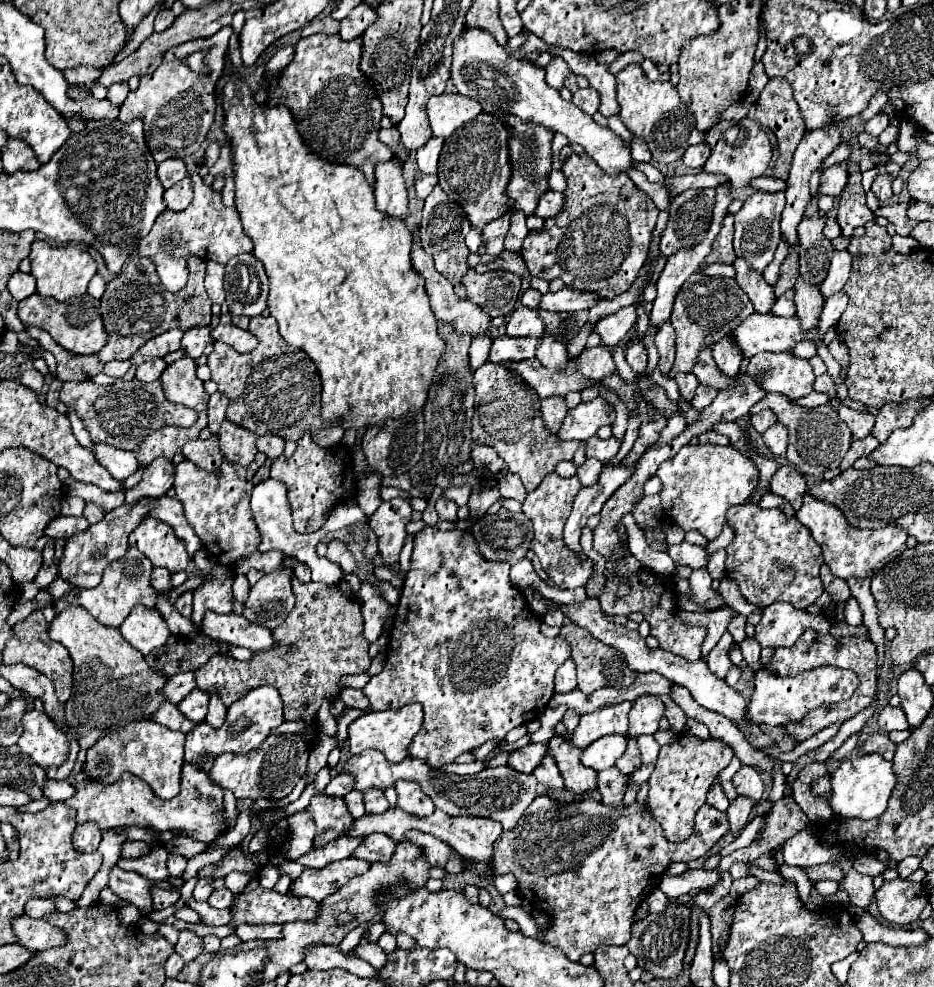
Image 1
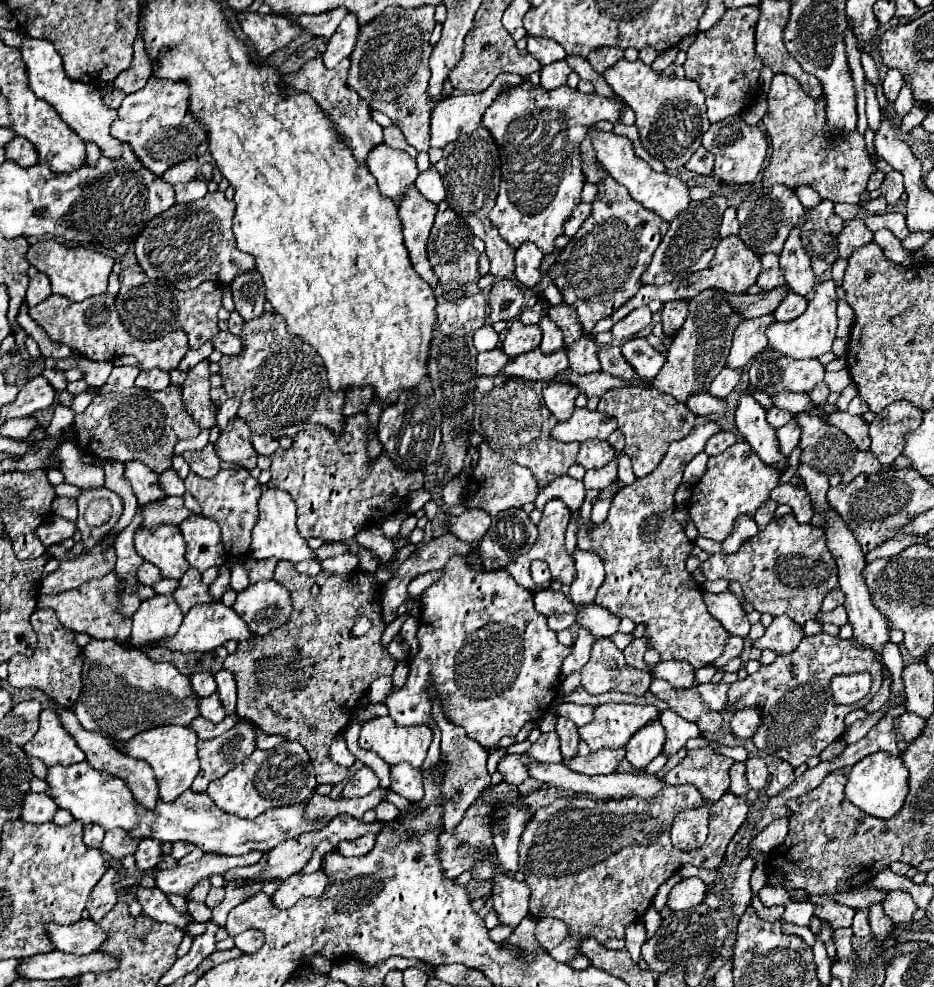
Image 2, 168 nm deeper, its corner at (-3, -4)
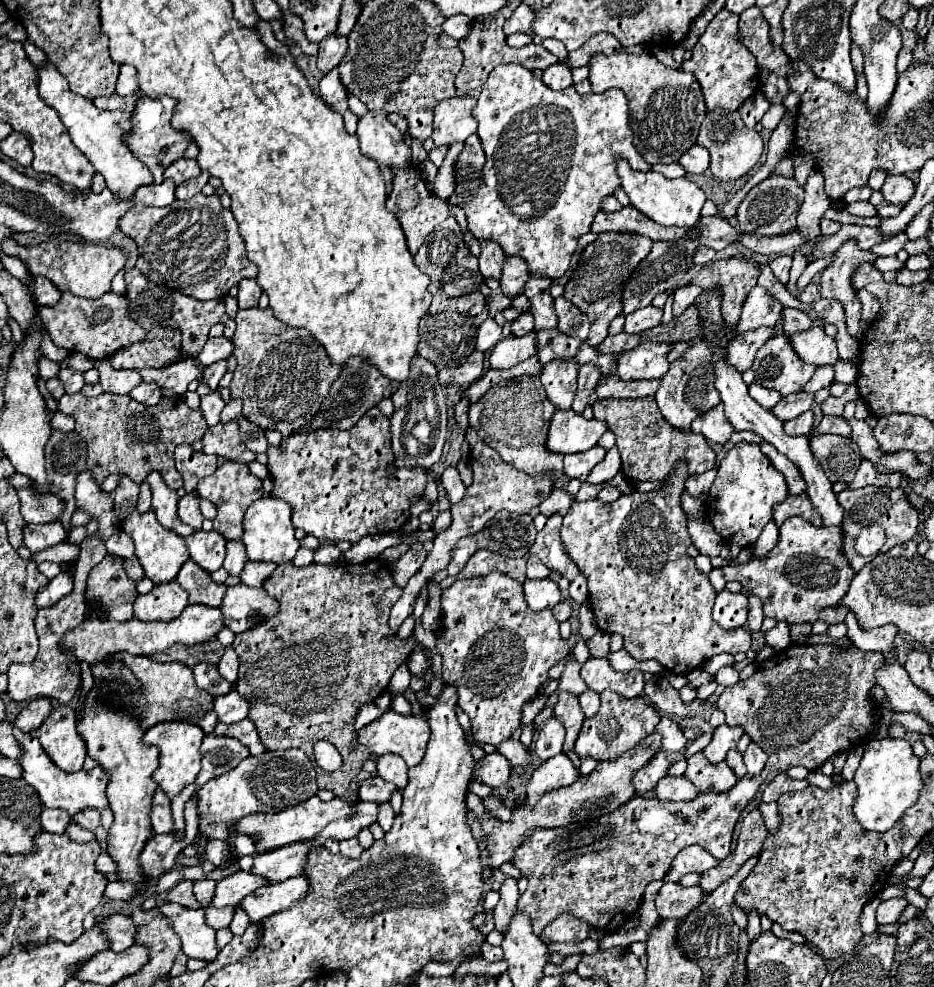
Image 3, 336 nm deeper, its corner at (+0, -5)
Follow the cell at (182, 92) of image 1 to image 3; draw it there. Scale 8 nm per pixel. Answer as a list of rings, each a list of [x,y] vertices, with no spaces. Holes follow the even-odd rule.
[[[145,95],[139,97],[137,101],[137,109],[133,109],[131,113],[131,131],[125,133],[123,141],[125,145],[137,153],[137,157],[149,167],[153,181],[161,183],[163,181],[163,171],[177,159],[183,157],[185,149],[191,143],[189,133],[181,133],[177,129],[171,127],[171,115],[175,109],[175,103],[171,97],[159,97],[159,99],[149,99]]]

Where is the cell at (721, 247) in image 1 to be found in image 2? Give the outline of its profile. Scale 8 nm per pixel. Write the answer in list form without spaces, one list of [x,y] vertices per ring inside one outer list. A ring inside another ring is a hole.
[[[728,236],[720,242],[720,246],[716,248],[714,260],[710,262],[708,268],[704,268],[702,272],[694,272],[690,274],[686,280],[674,280],[672,284],[664,284],[660,288],[652,288],[652,286],[642,286],[638,290],[636,296],[632,296],[632,300],[628,300],[628,304],[620,306],[622,312],[630,314],[632,310],[640,308],[640,306],[648,306],[648,302],[652,300],[662,300],[662,302],[670,302],[670,300],[690,300],[694,296],[698,296],[700,292],[708,290],[708,288],[716,288],[716,290],[726,290],[726,292],[734,292],[734,294],[746,294],[750,286],[756,284],[756,278],[760,274],[760,256],[756,256],[756,252],[752,252],[750,248],[744,246],[744,242],[738,236]]]

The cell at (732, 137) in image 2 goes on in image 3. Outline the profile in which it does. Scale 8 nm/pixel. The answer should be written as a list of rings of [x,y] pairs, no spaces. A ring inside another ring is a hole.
[[[715,109],[715,111],[707,113],[707,117],[701,125],[699,137],[697,137],[697,145],[705,147],[711,153],[709,169],[711,169],[713,177],[719,181],[733,181],[733,179],[747,175],[763,153],[761,135],[755,129],[745,127],[745,123],[741,121],[737,111],[727,111],[727,109]]]

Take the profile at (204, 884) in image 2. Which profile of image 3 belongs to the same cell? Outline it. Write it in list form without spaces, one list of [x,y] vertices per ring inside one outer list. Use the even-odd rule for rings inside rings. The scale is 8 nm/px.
[[[183,879],[179,881],[169,893],[167,893],[167,901],[189,907],[189,909],[201,909],[201,903],[193,897],[193,881]]]

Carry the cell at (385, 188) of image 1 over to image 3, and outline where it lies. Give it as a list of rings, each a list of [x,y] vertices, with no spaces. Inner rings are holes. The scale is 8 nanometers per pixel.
[[[369,111],[365,117],[361,117],[357,125],[357,137],[359,137],[361,153],[373,159],[375,163],[379,163],[381,167],[387,167],[387,169],[409,169],[411,167],[411,147],[405,143],[399,129],[387,121],[385,113]]]

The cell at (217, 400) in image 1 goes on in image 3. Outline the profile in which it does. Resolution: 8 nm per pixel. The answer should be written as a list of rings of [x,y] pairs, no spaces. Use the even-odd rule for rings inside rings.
[[[231,399],[231,401],[225,405],[223,413],[221,413],[221,423],[229,423],[229,421],[237,419],[239,415],[241,415],[241,401],[239,401],[239,399]]]

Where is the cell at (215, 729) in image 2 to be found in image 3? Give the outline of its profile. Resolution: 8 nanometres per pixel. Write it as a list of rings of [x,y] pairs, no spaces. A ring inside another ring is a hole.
[[[245,719],[245,721],[239,721],[239,723],[233,723],[233,725],[225,725],[225,723],[217,723],[213,735],[229,735],[229,737],[235,737],[239,739],[249,751],[251,755],[259,755],[265,751],[259,735],[257,735],[257,729],[253,725],[253,721]]]

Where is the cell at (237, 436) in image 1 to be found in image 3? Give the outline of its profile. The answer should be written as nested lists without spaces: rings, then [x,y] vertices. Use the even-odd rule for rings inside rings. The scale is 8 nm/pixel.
[[[237,421],[209,427],[203,437],[203,451],[223,457],[227,461],[239,461],[239,463],[251,463],[255,459],[255,455],[245,447],[245,443],[239,437]]]

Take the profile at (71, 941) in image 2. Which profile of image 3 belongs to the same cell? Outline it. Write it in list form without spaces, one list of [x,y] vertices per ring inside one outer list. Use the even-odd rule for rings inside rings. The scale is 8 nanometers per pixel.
[[[111,913],[109,917],[103,917],[97,925],[101,925],[101,931],[105,937],[109,937],[109,949],[111,951],[125,951],[127,947],[133,945],[135,937],[135,925],[129,917]]]

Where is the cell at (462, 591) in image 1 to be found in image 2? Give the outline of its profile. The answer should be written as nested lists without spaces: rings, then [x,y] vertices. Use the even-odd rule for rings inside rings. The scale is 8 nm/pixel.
[[[454,556],[448,560],[446,564],[446,574],[436,582],[432,584],[428,590],[424,590],[422,594],[422,616],[420,616],[420,630],[418,630],[418,640],[420,640],[420,652],[412,658],[408,658],[408,664],[410,664],[410,676],[404,684],[404,688],[394,688],[394,692],[386,698],[386,706],[390,710],[390,716],[400,722],[400,724],[430,724],[434,722],[432,716],[430,716],[430,708],[432,708],[432,700],[428,698],[428,680],[432,678],[434,682],[434,690],[440,694],[440,700],[442,700],[442,706],[444,706],[444,712],[446,716],[450,718],[450,722],[462,726],[466,730],[466,734],[480,742],[484,748],[492,748],[500,742],[500,738],[504,736],[516,736],[520,732],[520,728],[524,726],[524,722],[530,722],[530,720],[538,720],[540,716],[544,716],[552,704],[556,702],[558,694],[560,694],[560,666],[562,666],[562,660],[570,654],[572,646],[564,646],[558,642],[556,638],[556,632],[552,632],[546,624],[546,616],[542,616],[540,612],[536,612],[534,608],[534,602],[532,602],[532,592],[518,586],[514,582],[514,578],[506,572],[506,570],[496,570],[496,572],[476,572],[472,570],[464,556]]]

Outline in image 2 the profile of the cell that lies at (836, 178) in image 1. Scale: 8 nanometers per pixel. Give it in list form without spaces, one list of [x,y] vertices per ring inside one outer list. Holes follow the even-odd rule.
[[[776,74],[772,80],[772,88],[768,94],[768,114],[764,116],[764,126],[766,132],[772,138],[772,158],[768,166],[764,168],[762,176],[763,187],[772,184],[782,184],[788,188],[795,189],[800,184],[812,186],[822,199],[832,200],[832,202],[848,202],[848,204],[860,204],[860,194],[866,190],[868,178],[878,170],[878,160],[870,156],[864,136],[860,132],[850,132],[850,134],[826,134],[822,128],[826,124],[826,100],[824,96],[812,98],[808,96],[802,86],[788,74]]]

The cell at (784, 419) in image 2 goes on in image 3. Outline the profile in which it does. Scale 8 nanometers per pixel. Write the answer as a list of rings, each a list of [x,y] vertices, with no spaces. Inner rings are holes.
[[[797,391],[797,393],[791,393],[791,395],[785,395],[781,397],[781,401],[771,409],[773,415],[781,421],[791,421],[795,419],[797,415],[805,413],[813,403],[813,393],[807,393],[807,391]]]

